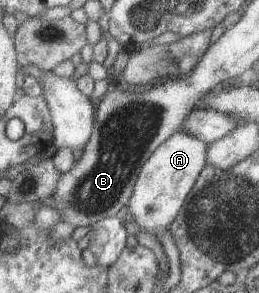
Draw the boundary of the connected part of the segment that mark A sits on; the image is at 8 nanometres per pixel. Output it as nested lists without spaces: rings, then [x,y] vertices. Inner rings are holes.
[[[181,130],[165,139],[143,163],[131,196],[127,201],[127,219],[134,221],[140,230],[156,234],[167,230],[181,205],[185,195],[191,190],[195,179],[205,166],[207,145],[193,135]]]

